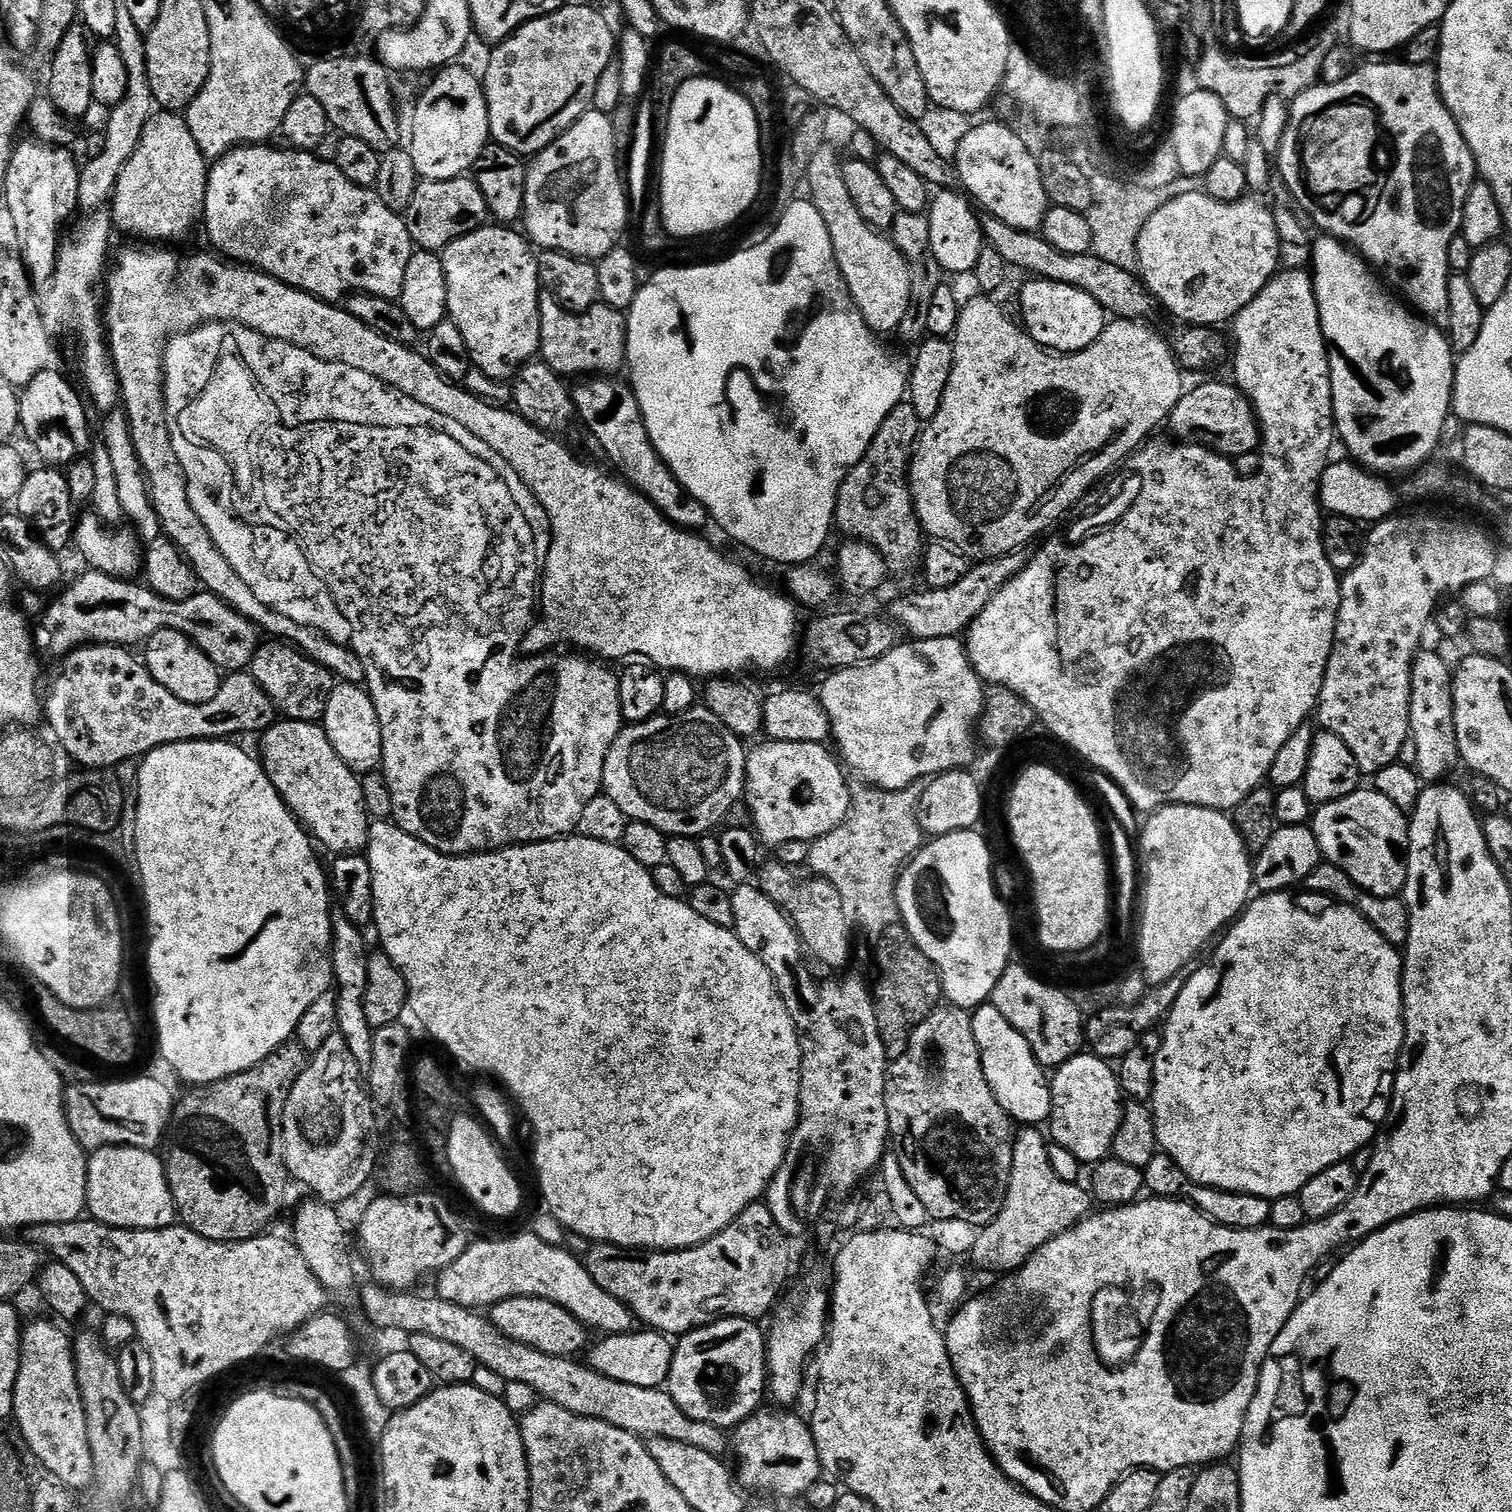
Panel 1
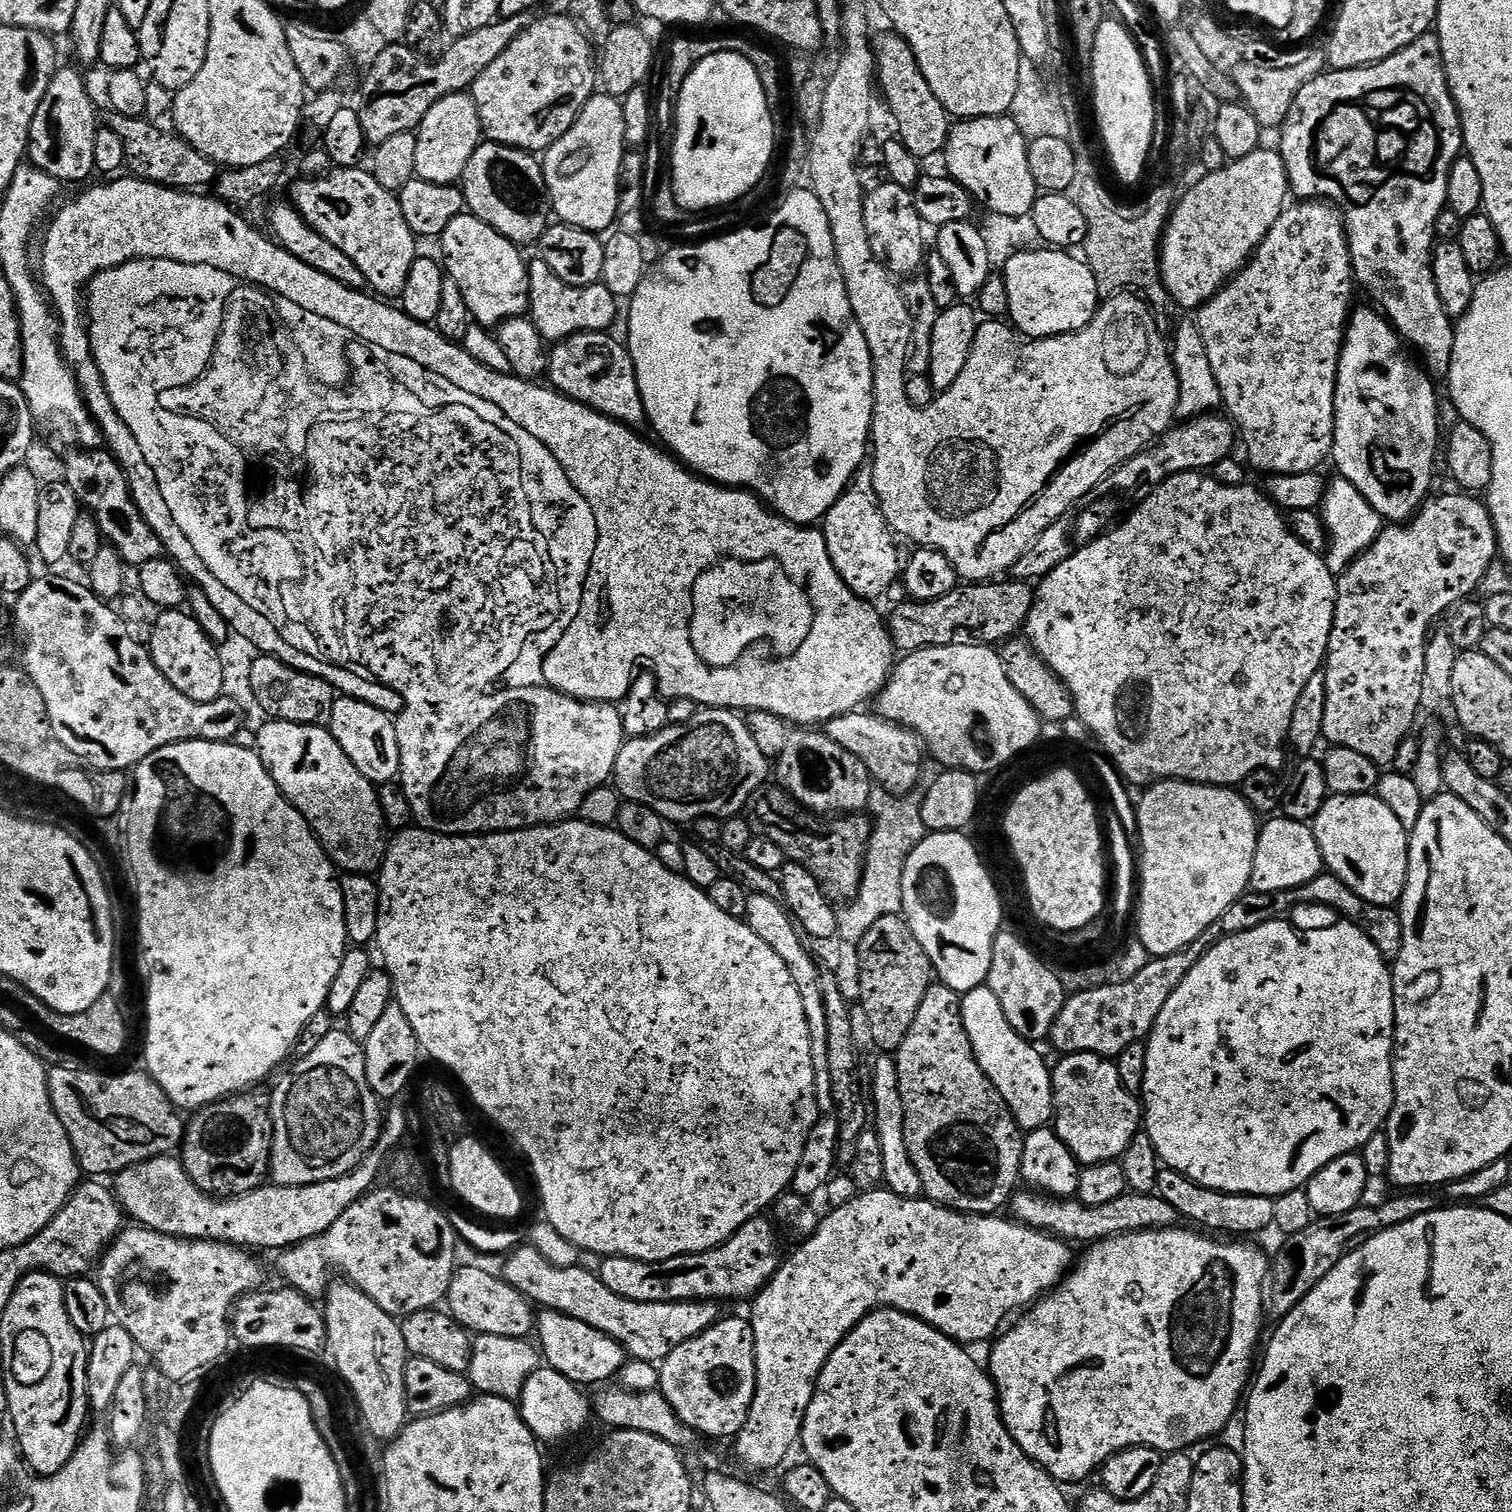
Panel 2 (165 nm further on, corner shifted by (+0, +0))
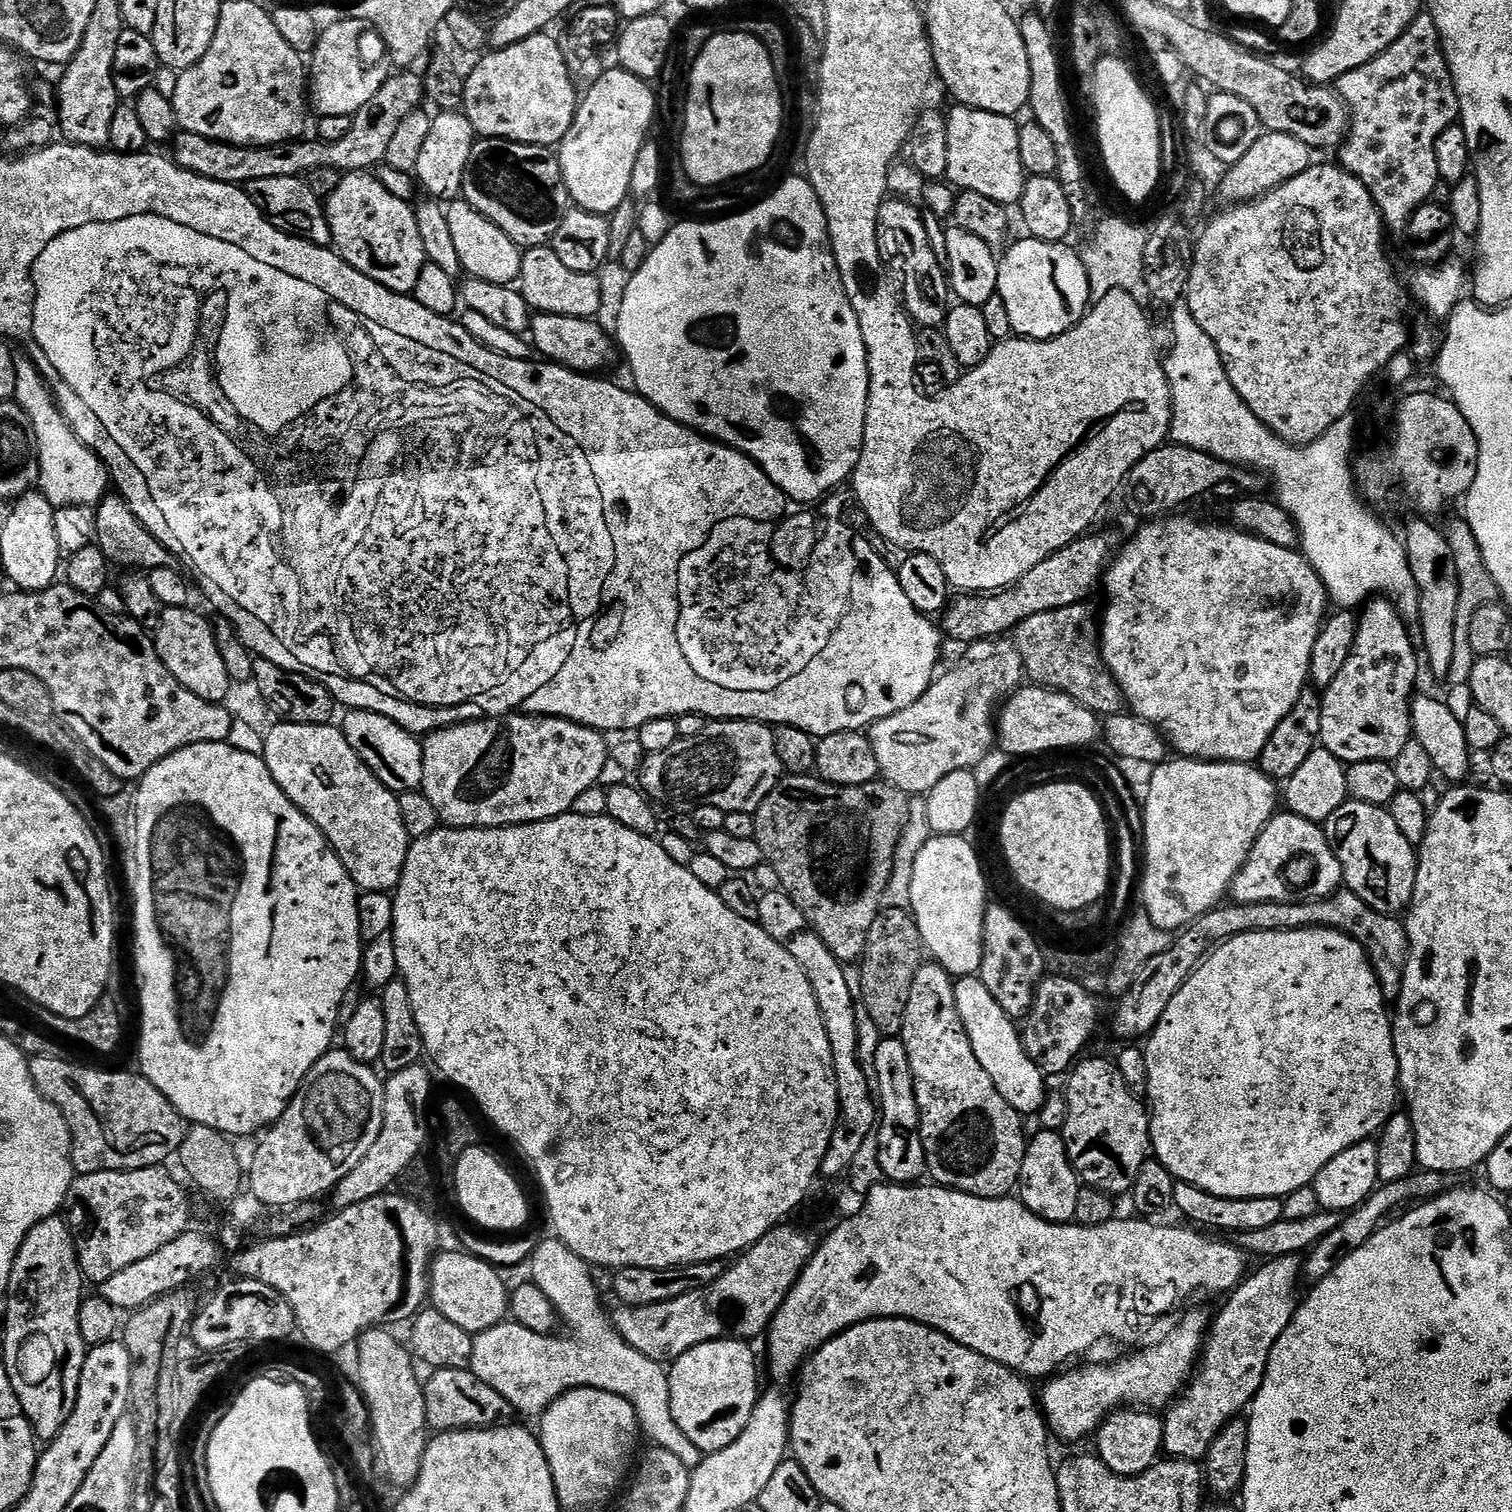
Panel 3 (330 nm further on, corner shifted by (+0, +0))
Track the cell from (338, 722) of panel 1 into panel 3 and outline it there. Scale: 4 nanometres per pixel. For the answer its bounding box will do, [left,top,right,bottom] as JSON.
[342,708,424,792]

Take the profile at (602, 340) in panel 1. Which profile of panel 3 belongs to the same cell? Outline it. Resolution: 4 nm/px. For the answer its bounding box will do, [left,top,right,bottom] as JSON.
[518,246,602,320]

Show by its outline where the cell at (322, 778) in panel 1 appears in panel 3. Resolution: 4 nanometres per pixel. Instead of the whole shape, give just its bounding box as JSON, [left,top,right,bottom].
[264,722,410,893]

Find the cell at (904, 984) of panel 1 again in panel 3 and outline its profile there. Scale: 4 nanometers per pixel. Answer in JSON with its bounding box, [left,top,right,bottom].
[858,908,925,1037]

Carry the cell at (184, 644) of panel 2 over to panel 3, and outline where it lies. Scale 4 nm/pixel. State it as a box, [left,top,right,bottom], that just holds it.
[154,608,233,704]

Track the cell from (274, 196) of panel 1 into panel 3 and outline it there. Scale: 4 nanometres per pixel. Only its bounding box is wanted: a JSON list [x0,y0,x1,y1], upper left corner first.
[326,172,424,293]

